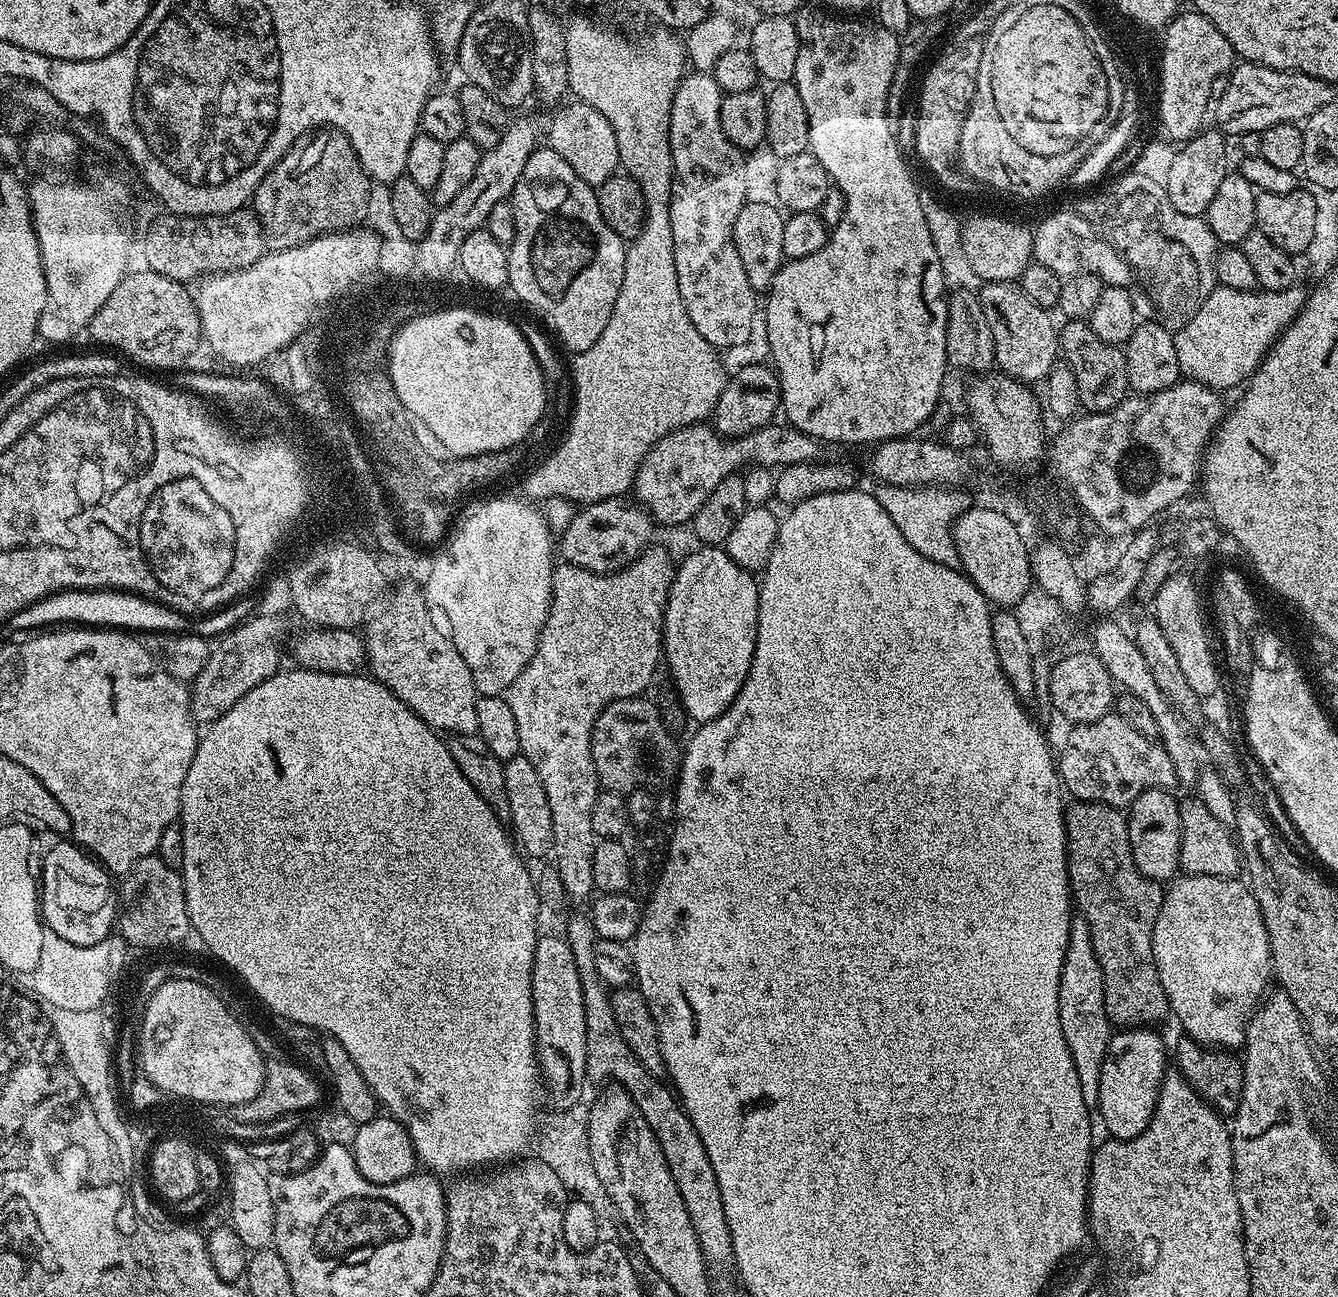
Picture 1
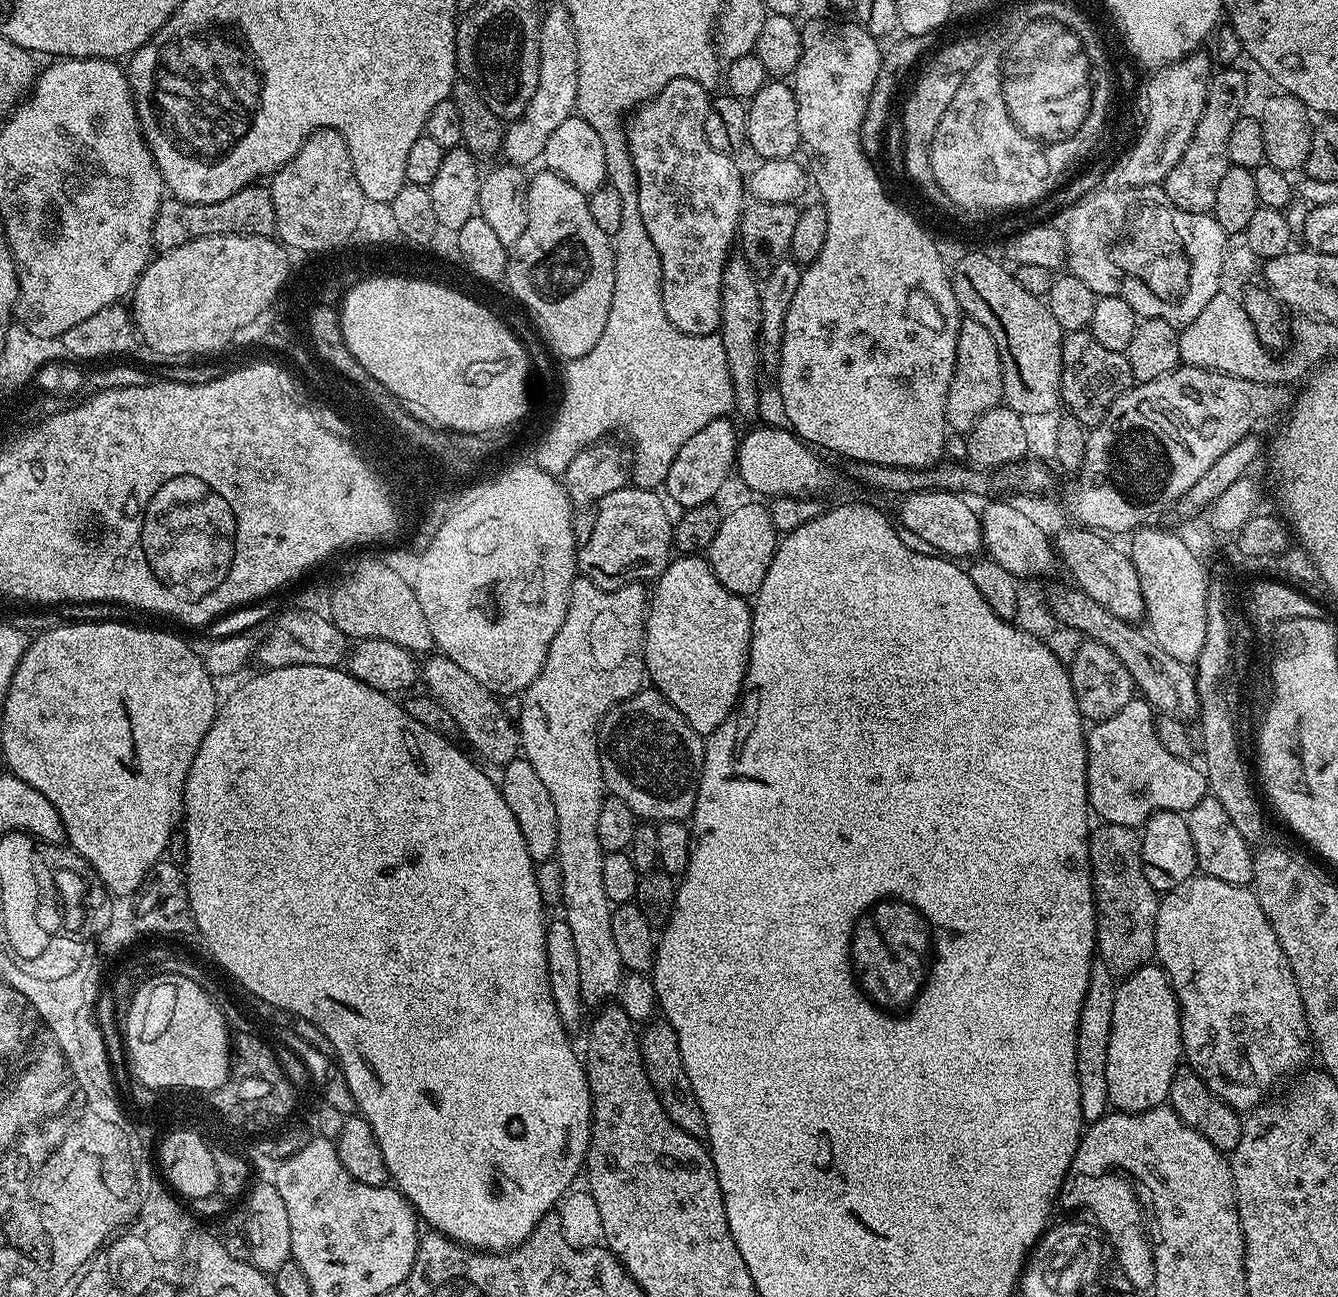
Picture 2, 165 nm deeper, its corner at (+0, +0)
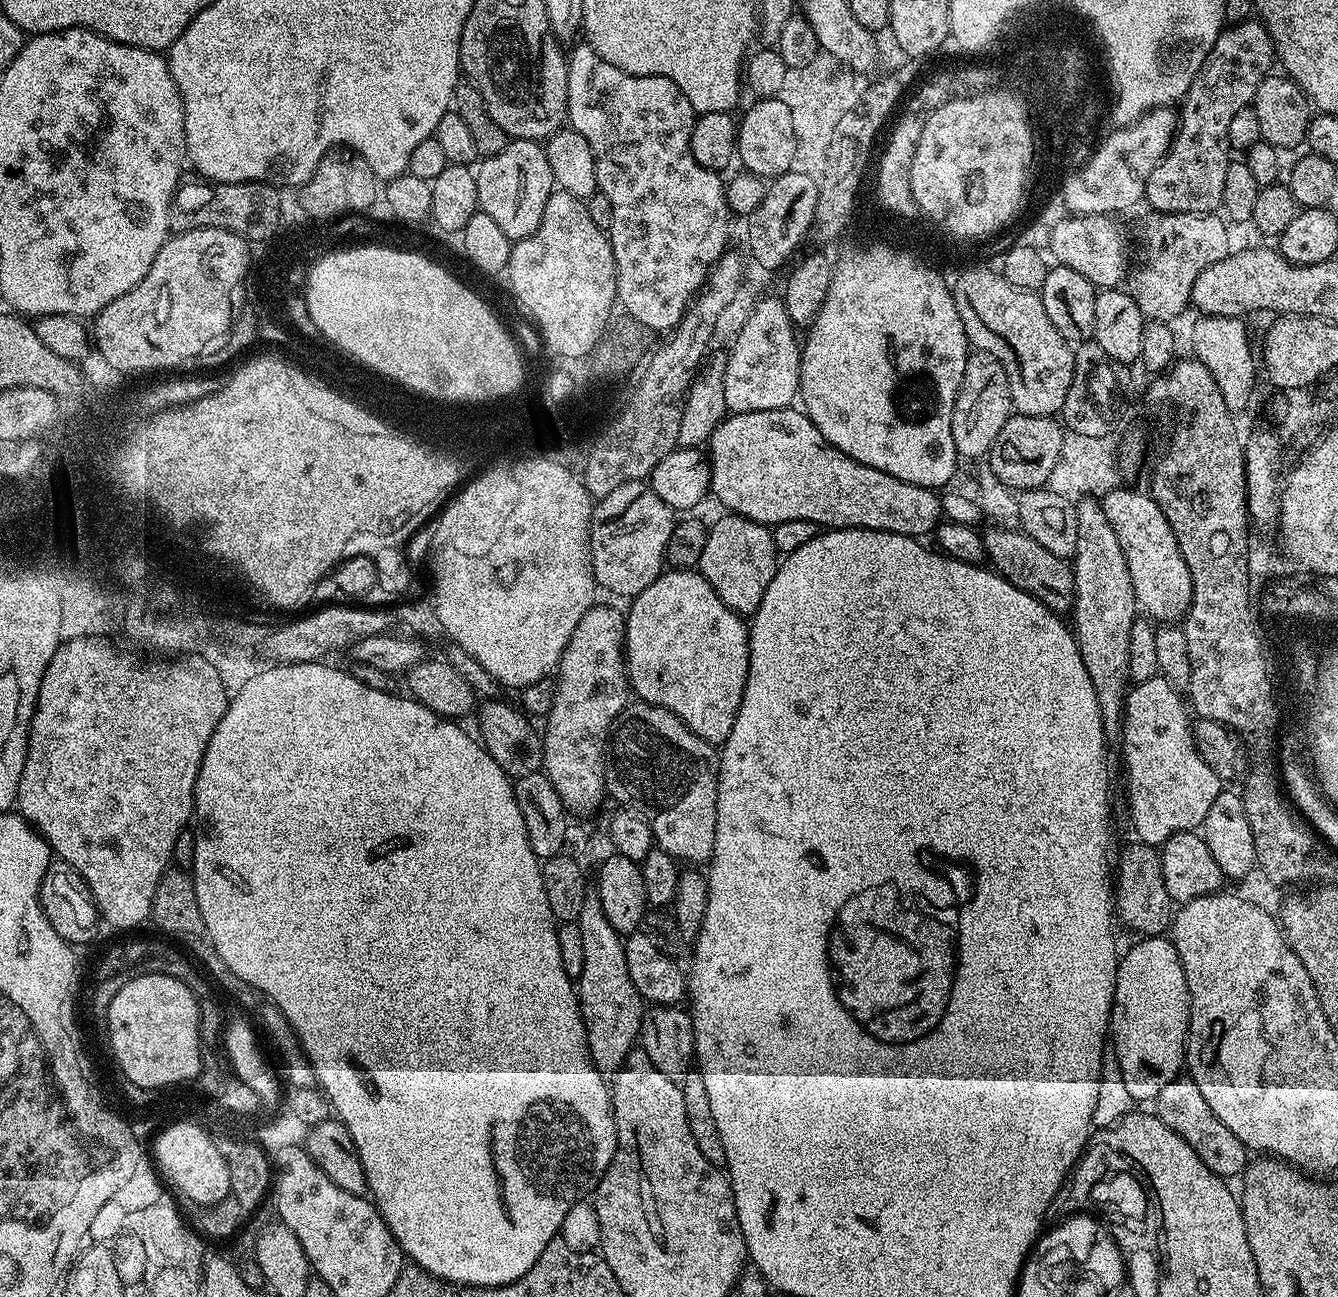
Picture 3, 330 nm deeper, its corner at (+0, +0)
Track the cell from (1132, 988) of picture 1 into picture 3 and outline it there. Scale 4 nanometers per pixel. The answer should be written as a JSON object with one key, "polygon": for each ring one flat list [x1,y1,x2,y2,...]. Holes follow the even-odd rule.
{"polygon":[[1131,842,1124,848,1120,861,1114,864,1114,912,1132,932,1141,937,1163,936,1171,929,1174,919,1174,901,1162,878,1160,853,1153,845]]}

